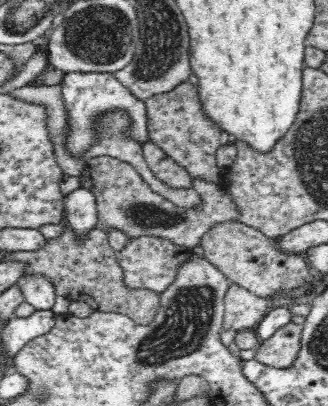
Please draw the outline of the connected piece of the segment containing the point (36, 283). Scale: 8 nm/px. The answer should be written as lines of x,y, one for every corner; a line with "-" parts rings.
24,274
18,283
24,301
36,311
53,309
58,303
55,284
41,274

